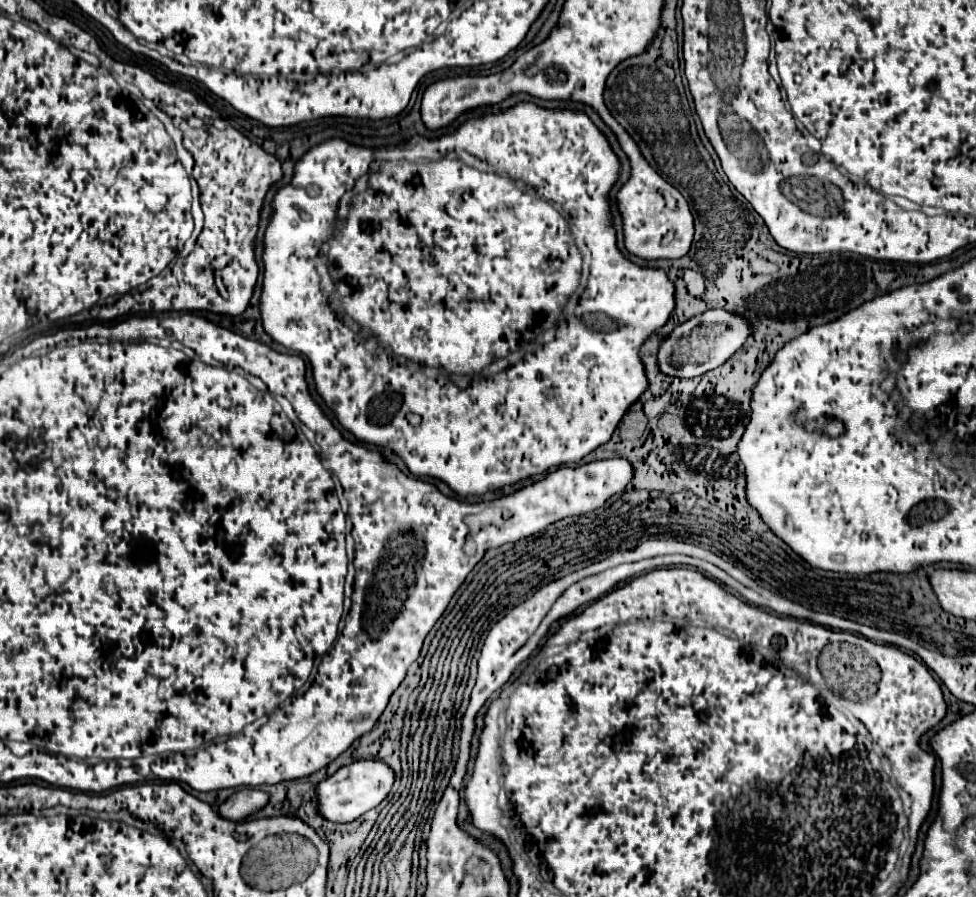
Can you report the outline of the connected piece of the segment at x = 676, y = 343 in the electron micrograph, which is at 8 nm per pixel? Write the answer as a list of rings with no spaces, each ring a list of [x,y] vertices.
[[[709,309],[679,325],[659,349],[659,369],[665,375],[697,377],[725,363],[747,339],[749,323],[725,309]]]

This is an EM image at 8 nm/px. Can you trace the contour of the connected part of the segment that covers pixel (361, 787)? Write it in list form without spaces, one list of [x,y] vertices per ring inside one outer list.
[[[353,761],[351,765],[341,767],[337,773],[333,773],[329,779],[319,783],[317,795],[319,795],[319,811],[325,819],[335,823],[347,823],[357,819],[359,815],[367,813],[369,809],[377,807],[391,791],[395,783],[395,771],[383,763],[383,761]]]

